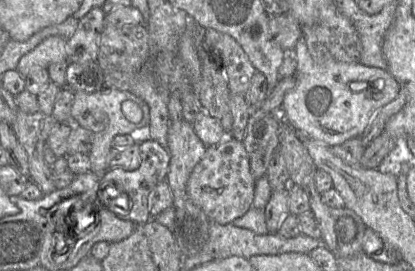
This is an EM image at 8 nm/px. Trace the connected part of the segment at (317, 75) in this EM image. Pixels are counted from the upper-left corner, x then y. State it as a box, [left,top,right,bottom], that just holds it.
[279,38,399,147]

